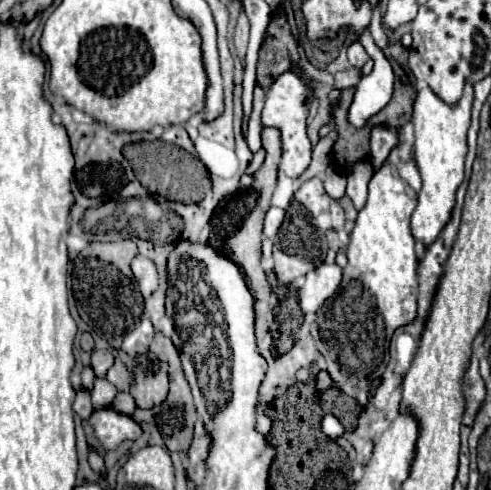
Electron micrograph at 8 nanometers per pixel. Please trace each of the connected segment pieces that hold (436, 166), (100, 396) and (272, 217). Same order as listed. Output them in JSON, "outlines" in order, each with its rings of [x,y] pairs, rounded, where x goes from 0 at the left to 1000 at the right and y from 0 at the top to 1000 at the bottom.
{"outlines":[[[[951,171],[943,200],[931,216],[910,216],[894,204],[878,180],[862,180],[849,192],[841,224],[845,257],[845,327],[862,367],[853,396],[853,416],[837,441],[837,478],[866,506],[890,490],[898,469],[919,449],[927,420],[927,392],[943,371],[943,335],[951,318],[951,265],[959,253],[959,212],[963,212],[963,176]]],[[[198,771],[193,784],[189,784],[189,796],[185,796],[189,829],[193,833],[214,833],[218,824],[230,820],[234,804],[238,804],[238,792],[218,771]]],[[[548,424],[544,441],[540,441],[540,465],[536,465],[536,482],[560,490],[560,478],[568,469],[568,461],[576,457],[580,445],[580,429],[576,424]]]]}

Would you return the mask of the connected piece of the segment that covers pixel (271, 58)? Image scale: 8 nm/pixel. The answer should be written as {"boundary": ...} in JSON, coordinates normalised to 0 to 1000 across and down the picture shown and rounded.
{"boundary":[[[564,24],[552,37],[552,49],[540,65],[540,82],[527,102],[523,167],[536,180],[544,180],[544,171],[552,171],[564,151],[576,151],[580,143],[597,139],[605,122],[609,122],[605,86],[589,61],[576,24]]]}

